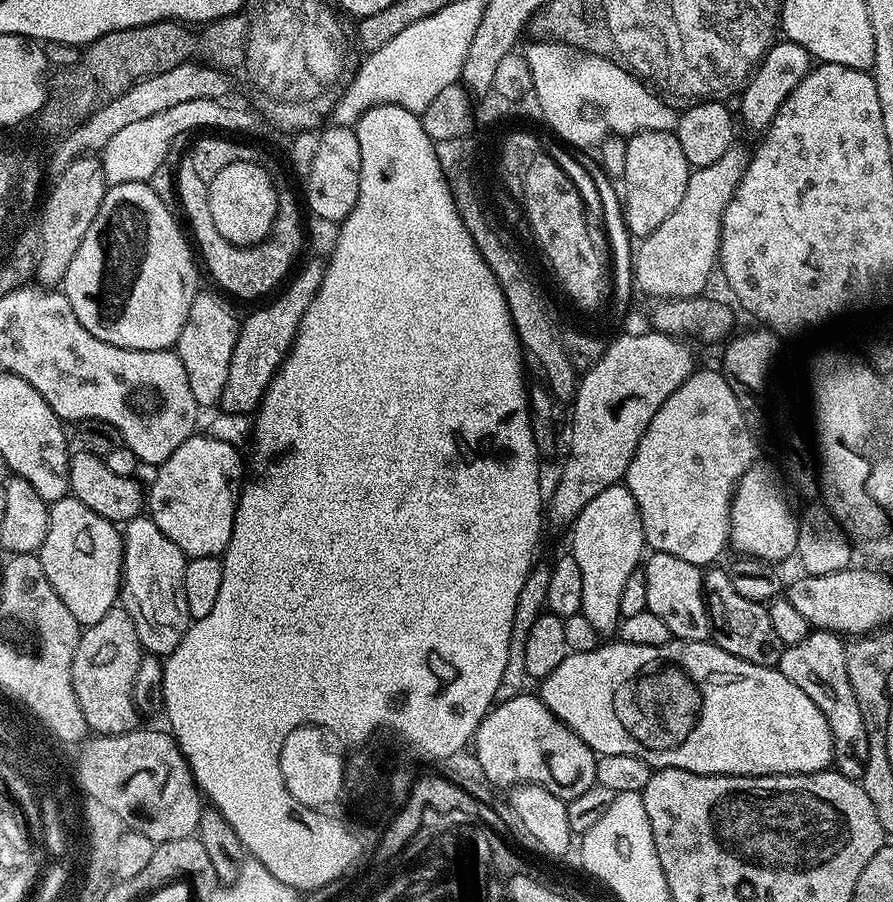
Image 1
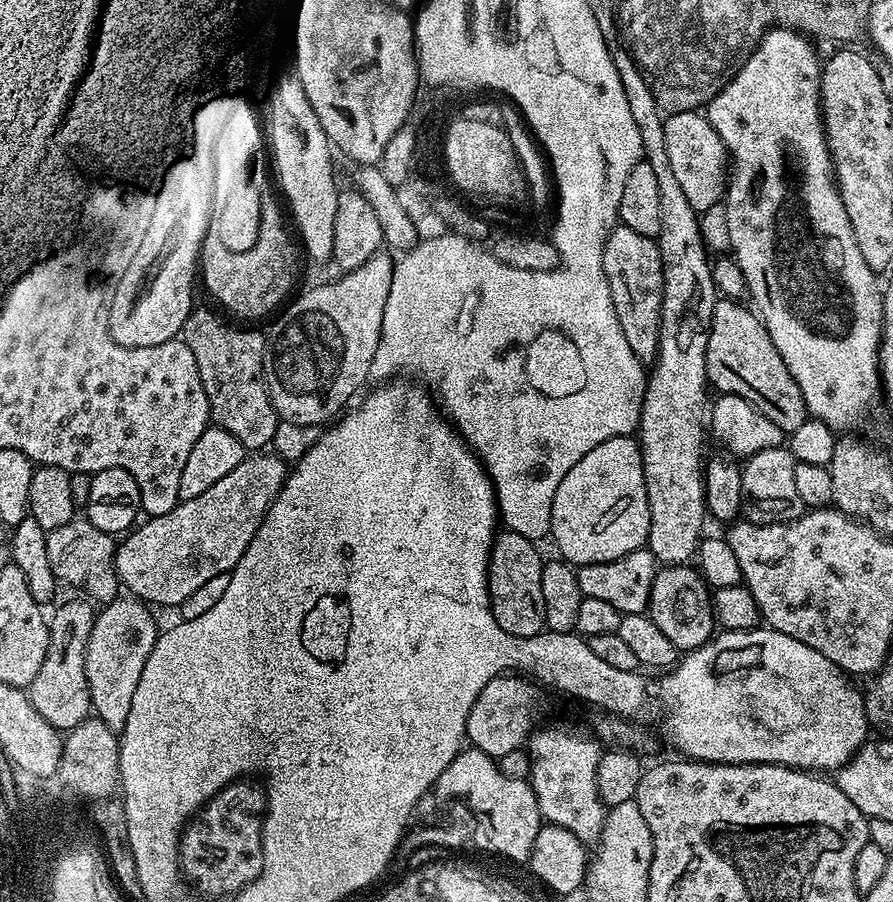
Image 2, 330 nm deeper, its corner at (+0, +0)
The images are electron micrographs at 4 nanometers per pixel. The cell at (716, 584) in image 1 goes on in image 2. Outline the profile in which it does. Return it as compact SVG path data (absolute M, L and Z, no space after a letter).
M664 566L657 571L648 599L647 615L674 642L681 653L696 651L707 644L717 631L716 609L712 606L713 593L704 582L703 576L692 566Z

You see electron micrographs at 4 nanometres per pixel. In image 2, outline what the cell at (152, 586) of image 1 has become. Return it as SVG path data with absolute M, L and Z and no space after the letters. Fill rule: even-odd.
M73 518L66 526L58 526L47 533L46 556L61 585L81 588L93 601L111 602L117 599L116 545L113 533L98 530L87 518ZM92 596L93 597L92 597ZM96 599L96 600L95 600Z

